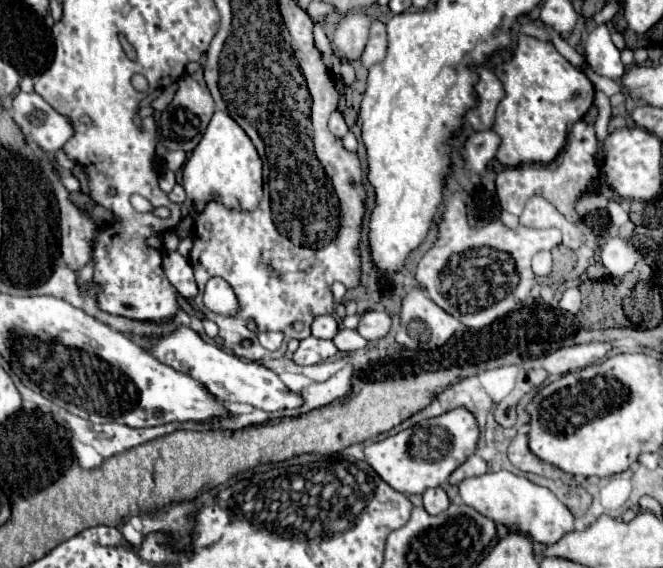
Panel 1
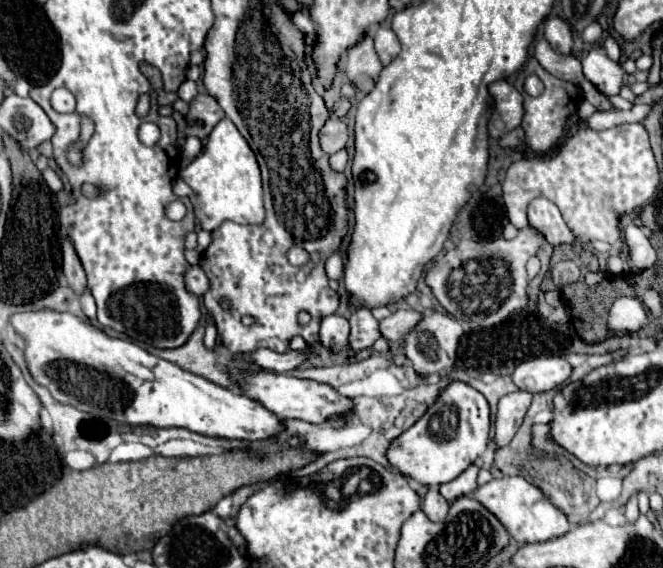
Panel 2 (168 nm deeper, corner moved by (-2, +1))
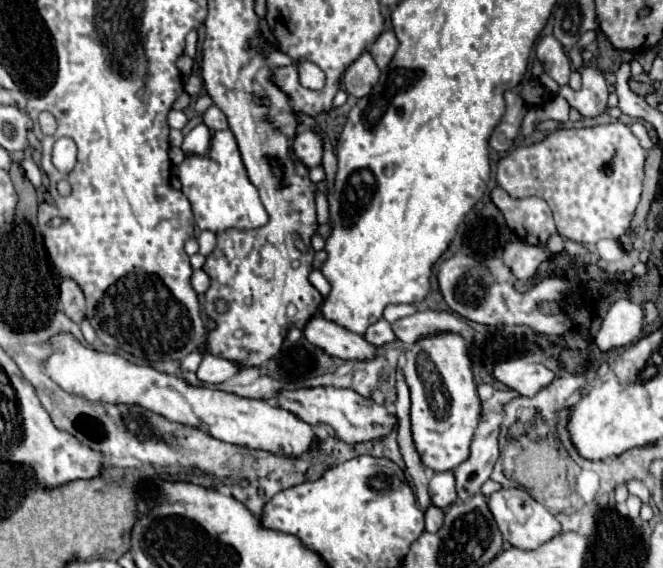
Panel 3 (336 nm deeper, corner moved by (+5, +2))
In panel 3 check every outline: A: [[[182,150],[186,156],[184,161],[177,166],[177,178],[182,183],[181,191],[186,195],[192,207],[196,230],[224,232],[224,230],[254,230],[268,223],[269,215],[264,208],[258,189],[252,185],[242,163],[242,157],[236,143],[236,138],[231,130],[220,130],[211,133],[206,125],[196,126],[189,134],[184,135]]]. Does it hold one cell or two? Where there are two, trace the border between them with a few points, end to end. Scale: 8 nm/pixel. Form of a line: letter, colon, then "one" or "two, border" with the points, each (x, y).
A: two, border (213, 133), (209, 146), (203, 154), (188, 153), (186, 155)

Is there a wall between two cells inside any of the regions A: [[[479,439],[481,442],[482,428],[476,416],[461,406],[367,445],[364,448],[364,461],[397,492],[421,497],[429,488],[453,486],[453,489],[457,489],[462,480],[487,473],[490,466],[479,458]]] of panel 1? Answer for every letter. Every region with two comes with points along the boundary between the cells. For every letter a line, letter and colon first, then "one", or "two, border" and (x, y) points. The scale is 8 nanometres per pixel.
A: two, border (478, 452), (474, 452), (447, 478), (447, 485)

